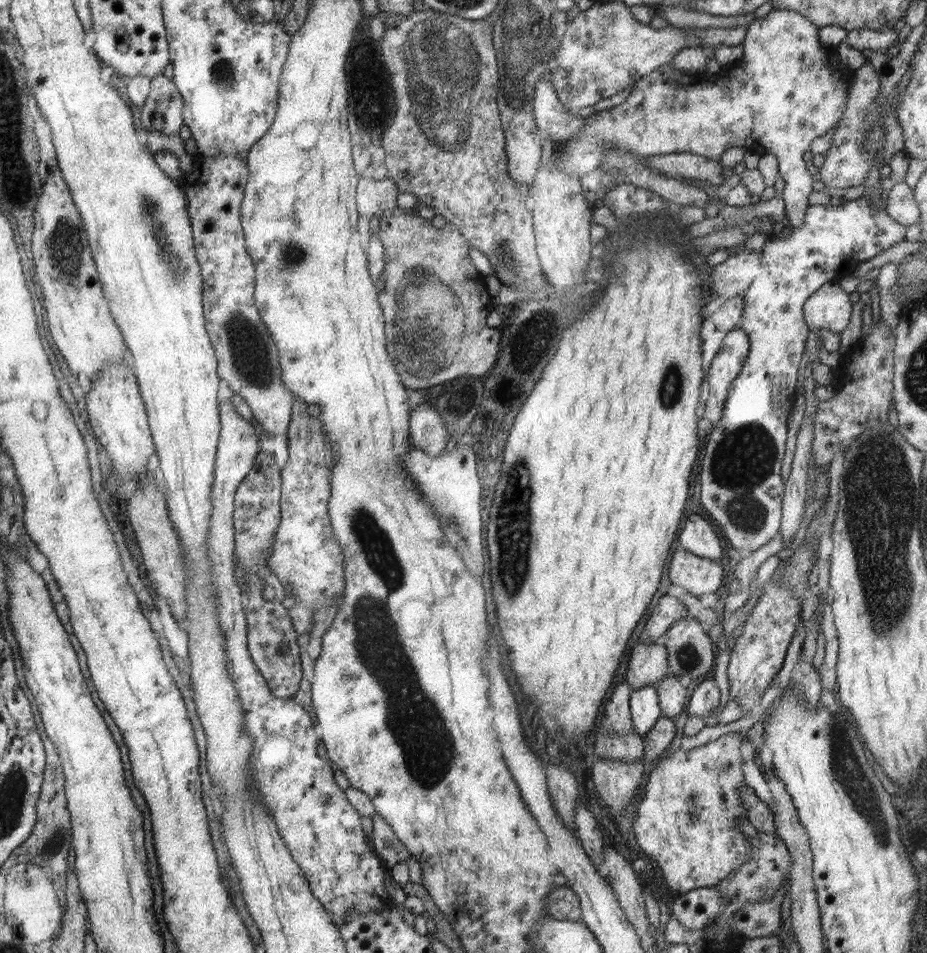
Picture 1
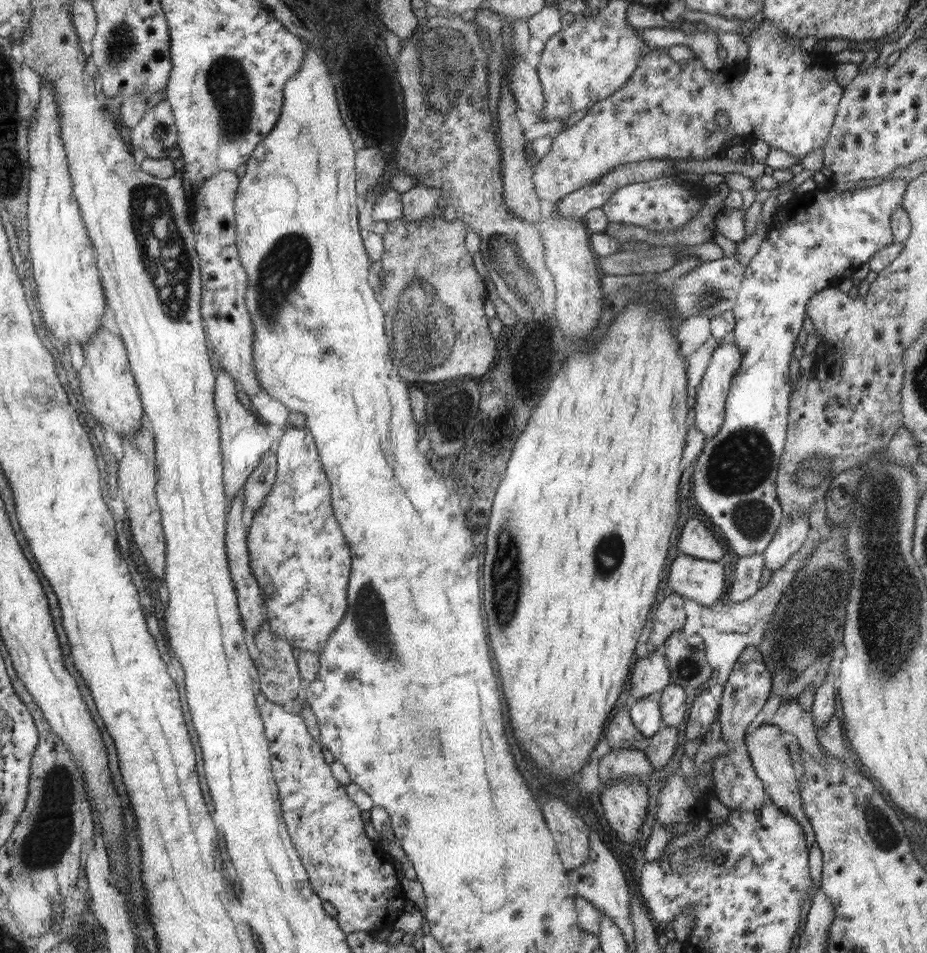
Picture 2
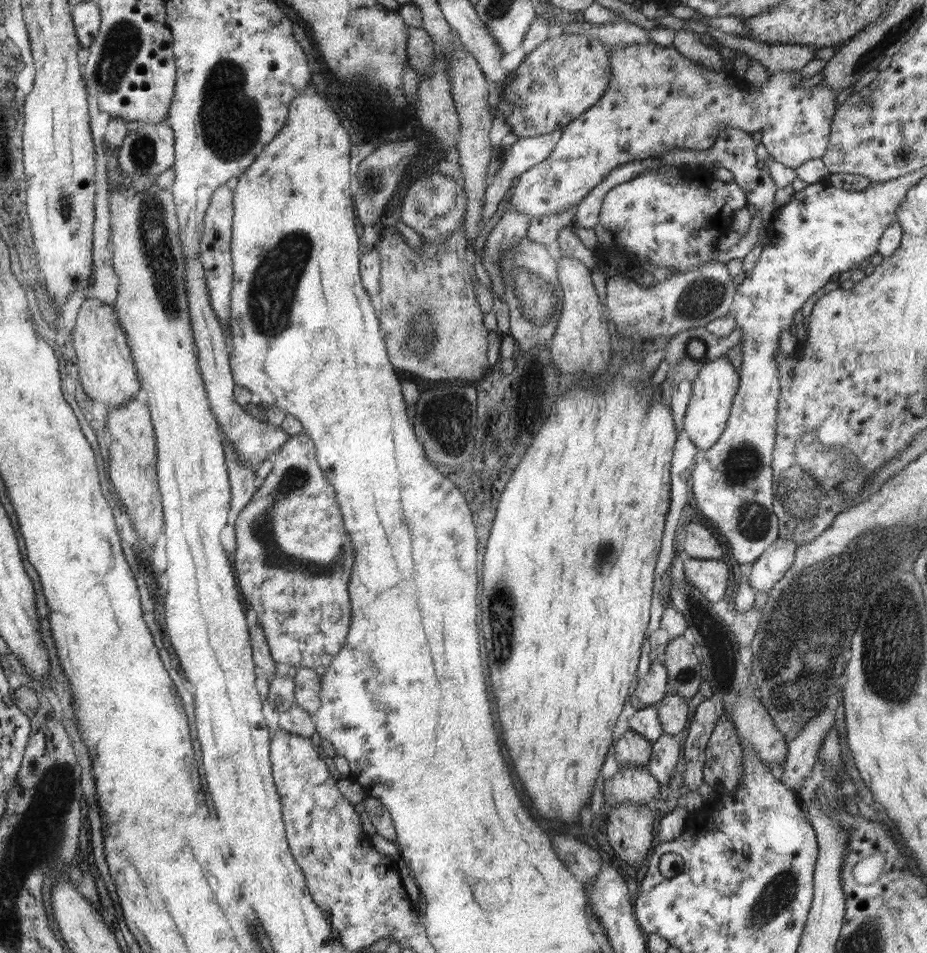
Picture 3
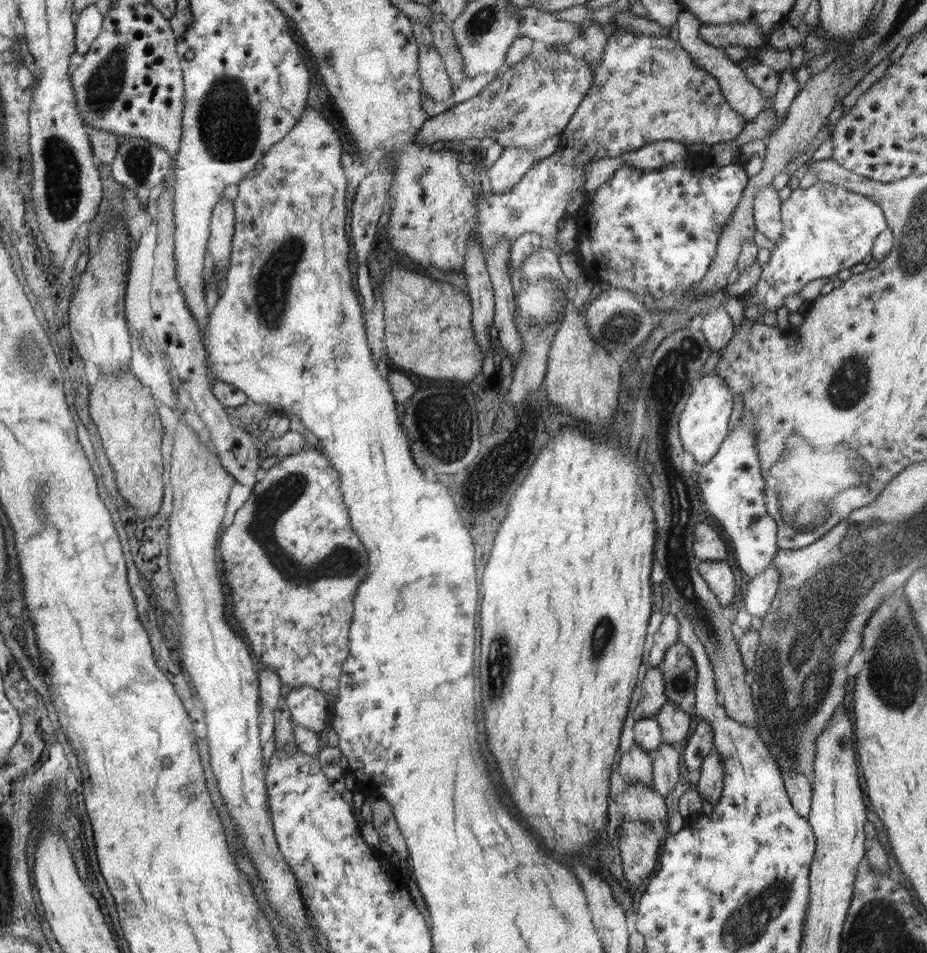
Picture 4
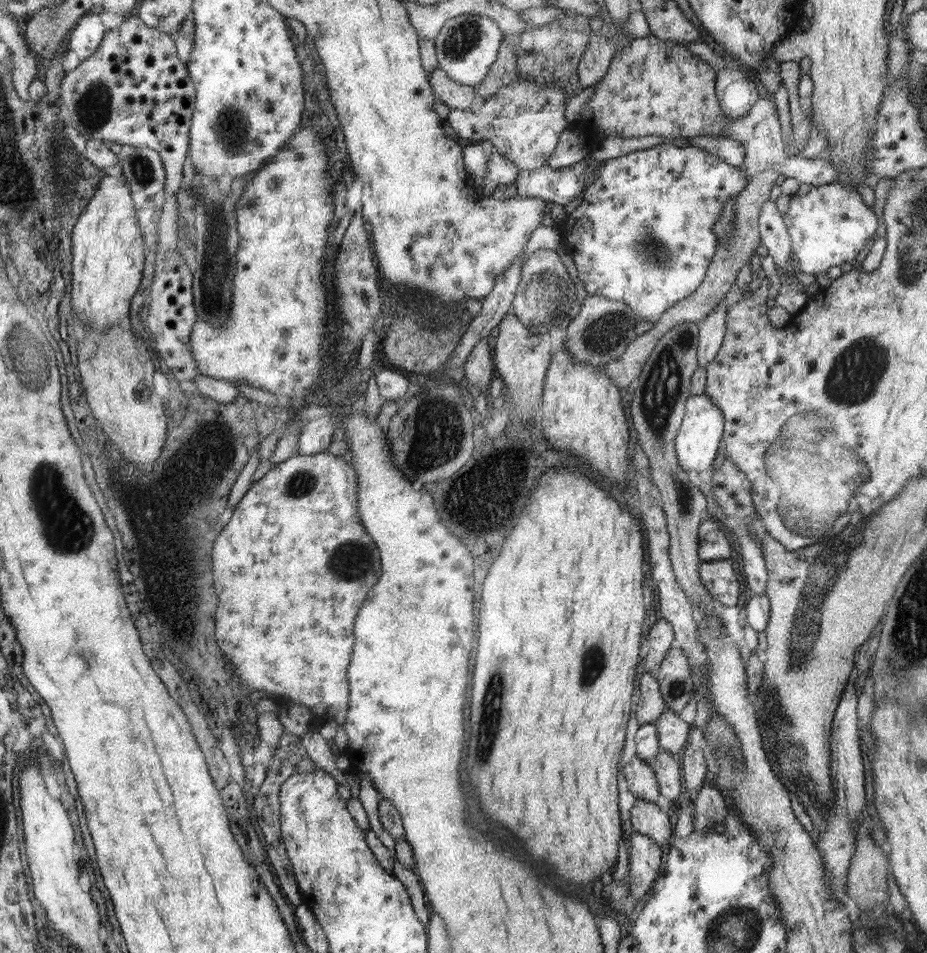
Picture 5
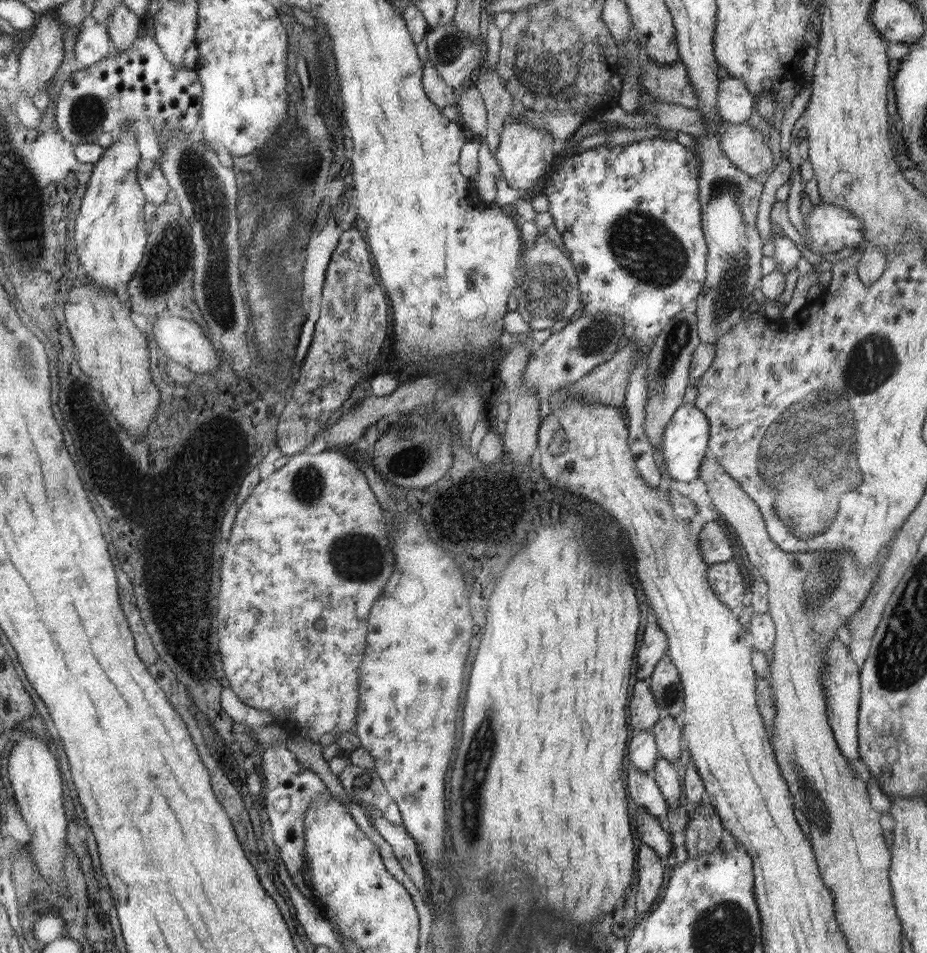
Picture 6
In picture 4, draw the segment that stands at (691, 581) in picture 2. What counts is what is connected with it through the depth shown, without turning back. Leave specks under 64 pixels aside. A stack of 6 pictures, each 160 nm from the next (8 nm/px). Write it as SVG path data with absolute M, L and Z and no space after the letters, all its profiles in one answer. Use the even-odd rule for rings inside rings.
M710 560L700 561L697 569L719 603L722 606L730 604L734 598L734 582L736 582L732 566L726 560Z

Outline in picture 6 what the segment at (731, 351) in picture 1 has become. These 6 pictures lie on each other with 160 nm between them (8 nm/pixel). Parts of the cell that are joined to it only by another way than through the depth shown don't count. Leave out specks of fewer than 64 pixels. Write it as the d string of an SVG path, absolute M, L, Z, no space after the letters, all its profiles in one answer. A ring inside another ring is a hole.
M686 403L680 406L666 425L661 440L661 456L665 471L674 481L690 482L700 476L701 464L706 458L711 434L709 419L696 404Z

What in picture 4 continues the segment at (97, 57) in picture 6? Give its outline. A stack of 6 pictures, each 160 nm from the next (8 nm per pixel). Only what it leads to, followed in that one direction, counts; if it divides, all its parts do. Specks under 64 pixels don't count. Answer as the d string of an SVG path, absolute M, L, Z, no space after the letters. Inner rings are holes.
M101 4L87 6L78 12L79 21L77 24L77 46L78 56L85 56L96 37L102 31L105 12Z

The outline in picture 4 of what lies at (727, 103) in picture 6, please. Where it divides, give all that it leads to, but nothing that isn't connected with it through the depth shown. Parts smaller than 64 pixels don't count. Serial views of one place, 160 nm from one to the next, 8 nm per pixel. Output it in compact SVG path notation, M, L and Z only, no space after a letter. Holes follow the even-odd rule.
M682 10L677 16L675 23L678 26L678 42L688 52L688 55L691 56L694 64L716 78L724 99L728 101L728 105L734 111L743 116L748 123L754 120L764 110L764 106L766 106L766 99L764 99L762 91L746 77L744 69L742 70L737 62L733 62L730 58L727 58L728 56L725 54L724 49L711 46L700 38L699 28L702 22L694 14Z

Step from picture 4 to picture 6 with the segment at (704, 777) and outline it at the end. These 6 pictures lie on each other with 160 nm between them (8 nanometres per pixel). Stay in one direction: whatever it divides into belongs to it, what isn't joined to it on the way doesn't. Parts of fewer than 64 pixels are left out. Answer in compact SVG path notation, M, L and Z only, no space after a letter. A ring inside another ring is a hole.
M706 798L700 807L690 812L685 827L685 858L697 858L703 852L714 852L720 846L724 829L716 809Z

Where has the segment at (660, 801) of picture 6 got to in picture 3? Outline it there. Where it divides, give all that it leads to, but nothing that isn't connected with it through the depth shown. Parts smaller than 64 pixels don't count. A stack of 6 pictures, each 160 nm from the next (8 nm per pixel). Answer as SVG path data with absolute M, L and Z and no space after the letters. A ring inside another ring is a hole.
M628 728L614 743L617 764L622 766L647 766L651 757L652 743Z

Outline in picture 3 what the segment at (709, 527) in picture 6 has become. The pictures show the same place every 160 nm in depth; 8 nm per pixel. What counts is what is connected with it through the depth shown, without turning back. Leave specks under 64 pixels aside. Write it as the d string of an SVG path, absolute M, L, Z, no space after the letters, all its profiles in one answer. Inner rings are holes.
M695 520L686 526L682 548L683 553L689 557L702 560L718 560L724 556L724 548L720 540L706 526Z

